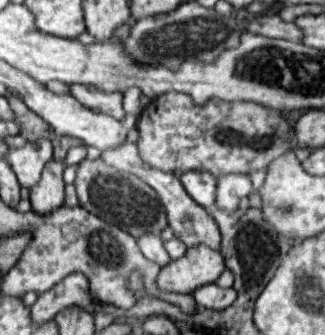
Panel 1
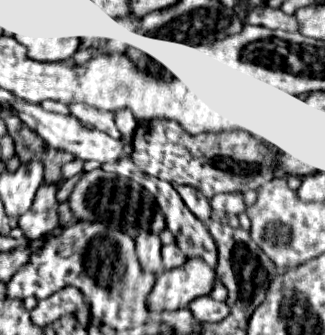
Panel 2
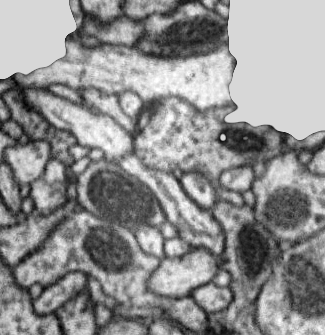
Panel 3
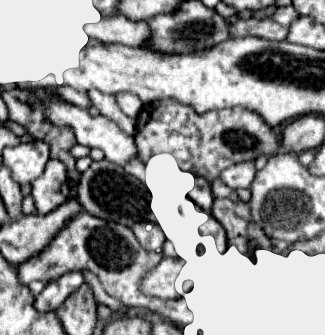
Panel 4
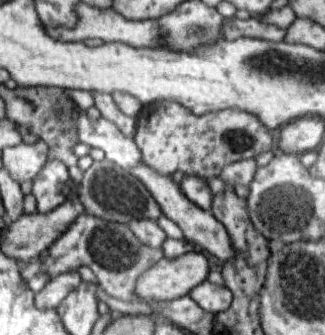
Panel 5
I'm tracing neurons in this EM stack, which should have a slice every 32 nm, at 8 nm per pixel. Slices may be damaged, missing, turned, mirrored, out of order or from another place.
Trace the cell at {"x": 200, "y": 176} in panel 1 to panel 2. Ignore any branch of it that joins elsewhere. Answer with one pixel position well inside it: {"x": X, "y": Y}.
{"x": 196, "y": 203}

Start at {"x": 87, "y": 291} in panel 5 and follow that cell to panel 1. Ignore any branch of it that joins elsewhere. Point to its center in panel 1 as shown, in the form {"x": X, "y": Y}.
{"x": 76, "y": 327}

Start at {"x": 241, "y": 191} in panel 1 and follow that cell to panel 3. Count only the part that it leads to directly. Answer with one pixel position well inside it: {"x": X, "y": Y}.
{"x": 241, "y": 179}

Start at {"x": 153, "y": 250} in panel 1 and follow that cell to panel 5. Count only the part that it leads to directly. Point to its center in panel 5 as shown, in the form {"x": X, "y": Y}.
{"x": 149, "y": 232}

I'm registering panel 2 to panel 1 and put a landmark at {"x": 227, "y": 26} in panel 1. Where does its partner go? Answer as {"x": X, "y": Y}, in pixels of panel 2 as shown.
{"x": 230, "y": 16}

